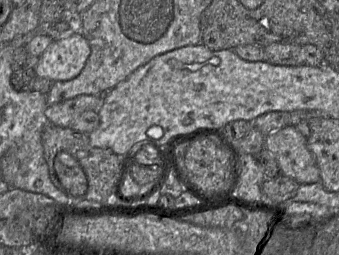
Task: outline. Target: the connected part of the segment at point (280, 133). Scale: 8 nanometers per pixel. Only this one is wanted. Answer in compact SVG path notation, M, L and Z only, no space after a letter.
M287 125L265 135L264 147L274 156L280 174L299 184L321 182L320 170L308 147L307 138L295 125Z

